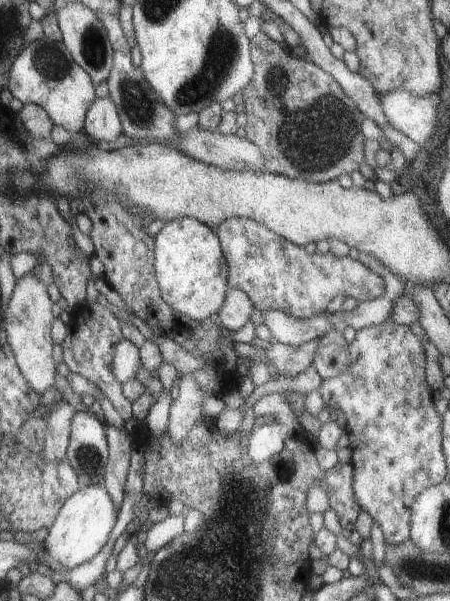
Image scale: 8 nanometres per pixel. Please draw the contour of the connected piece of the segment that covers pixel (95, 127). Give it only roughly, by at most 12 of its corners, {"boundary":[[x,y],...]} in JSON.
{"boundary":[[108,96],[97,97],[83,130],[109,145],[122,133],[117,109]]}

